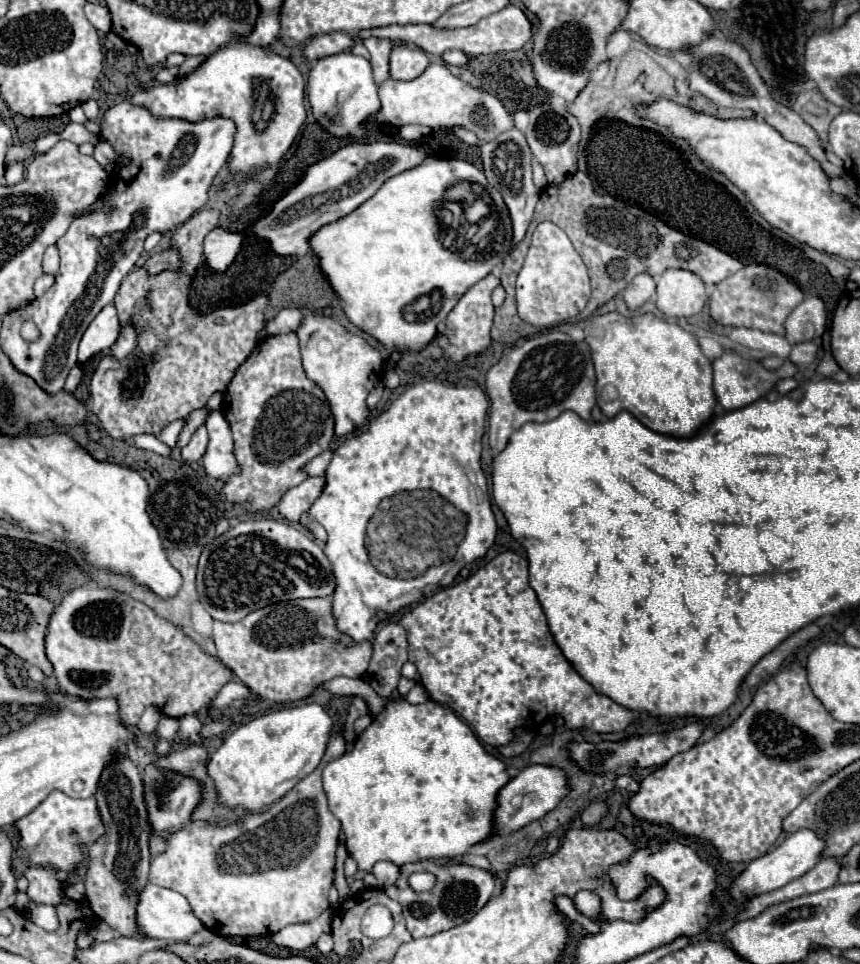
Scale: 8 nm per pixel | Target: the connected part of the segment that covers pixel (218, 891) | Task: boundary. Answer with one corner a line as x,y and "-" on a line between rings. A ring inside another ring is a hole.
336,735
330,739
328,747
326,747
326,753
320,761
320,765
314,769
314,773
310,773
306,779
302,779
290,793
286,793
278,803
274,803
268,811
264,813
248,813
242,821
238,823
228,823
224,827
220,825
214,825
214,823
208,823
208,821
190,821
188,825
184,825
174,837
170,834
164,833
164,837
170,843
168,843
168,849
154,857
152,863
150,863
150,883
154,885
160,885
160,887
166,887
166,889
172,889
172,891
178,891
180,895
184,895
194,911
194,915
202,921
202,925
206,929
210,929
212,933
216,935
222,935
222,937
258,937
258,935
274,935
278,933
282,927
286,925
292,925
292,923
310,923
314,919
318,919
318,915
322,911
326,911
330,907
328,903
328,891
332,887
332,879
334,879
334,853
336,853
336,845
338,845
338,835
340,835
340,823
338,819
330,813
328,809
328,803
326,803
326,793
322,789
322,769
326,767
326,763
338,759
340,755
344,755
346,751
346,743
344,743
344,737
342,735

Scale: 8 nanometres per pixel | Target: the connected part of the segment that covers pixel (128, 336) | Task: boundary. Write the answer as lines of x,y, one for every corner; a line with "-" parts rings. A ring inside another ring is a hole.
134,325
122,327
122,331
118,335
118,341
110,347
110,355
116,357
116,359
124,359
126,355
130,355
136,347
136,337
138,337
138,333
136,333

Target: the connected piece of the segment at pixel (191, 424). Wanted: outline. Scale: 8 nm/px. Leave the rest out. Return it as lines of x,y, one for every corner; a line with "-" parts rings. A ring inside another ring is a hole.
202,407
202,409
196,409
196,411
192,411
192,413
186,417
184,429
182,429
182,433
180,433
180,439
178,439
178,445
180,445
180,447
184,447
184,445
190,441
192,433
194,433
194,431
196,431
200,425
204,425
204,421
206,421
206,415
208,415
208,411

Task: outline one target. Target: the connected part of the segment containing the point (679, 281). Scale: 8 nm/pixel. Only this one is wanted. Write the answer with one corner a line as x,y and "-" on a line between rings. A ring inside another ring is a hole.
666,269
656,285
656,305
668,317
692,317
708,299
702,279
686,269

